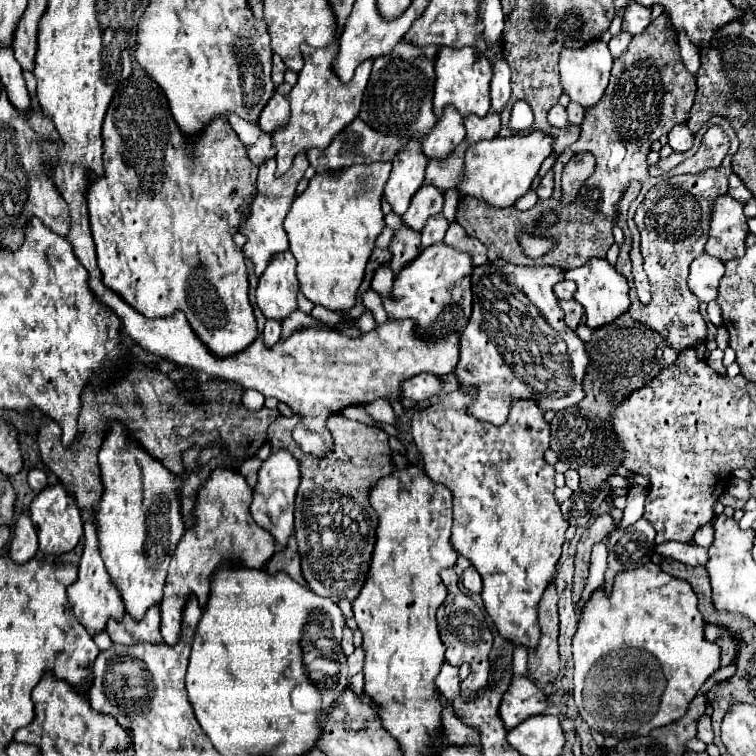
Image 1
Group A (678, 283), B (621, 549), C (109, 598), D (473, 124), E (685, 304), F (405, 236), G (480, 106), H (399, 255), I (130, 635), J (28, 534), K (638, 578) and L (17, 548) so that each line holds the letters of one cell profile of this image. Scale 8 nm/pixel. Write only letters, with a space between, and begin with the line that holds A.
A E
B
C
D
F H
G
I
J L
K

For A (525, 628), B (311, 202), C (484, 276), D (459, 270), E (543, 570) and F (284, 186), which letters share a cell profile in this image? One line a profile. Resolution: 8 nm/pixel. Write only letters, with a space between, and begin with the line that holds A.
A E
B
C
D
F

